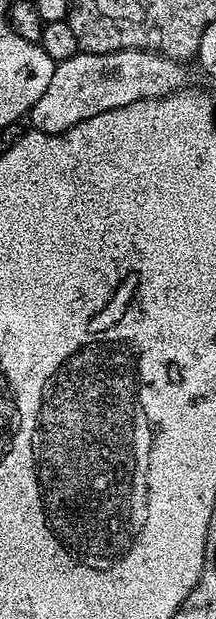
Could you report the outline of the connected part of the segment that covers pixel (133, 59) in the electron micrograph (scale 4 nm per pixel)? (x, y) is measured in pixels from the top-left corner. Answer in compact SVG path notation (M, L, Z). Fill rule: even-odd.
M120 50L106 54L79 52L54 65L51 84L47 84L43 96L39 96L29 109L28 125L45 134L64 134L75 124L99 116L99 112L123 108L144 98L173 94L182 85L181 70L175 60L146 50Z

